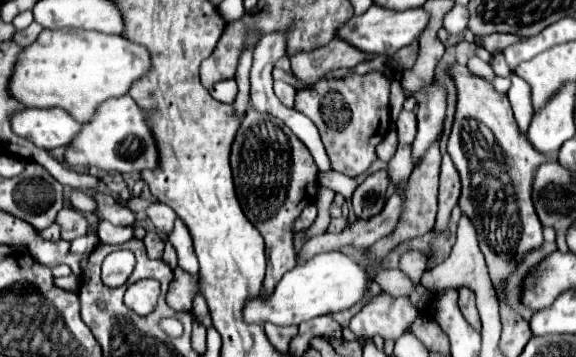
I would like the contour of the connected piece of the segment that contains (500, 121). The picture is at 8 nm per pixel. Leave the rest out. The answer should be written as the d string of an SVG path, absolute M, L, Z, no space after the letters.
M463 64L453 66L453 78L457 82L459 100L447 152L453 156L461 174L463 190L459 206L477 230L479 248L493 284L499 284L531 248L543 244L541 222L531 200L531 182L537 166L551 158L537 152L529 140L519 134L507 96L499 94L489 80L475 76Z

